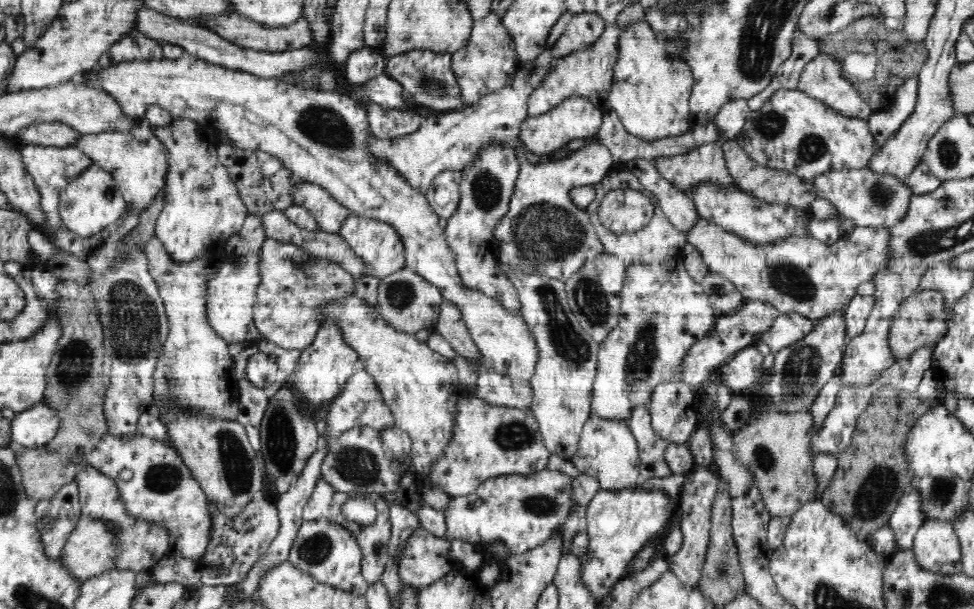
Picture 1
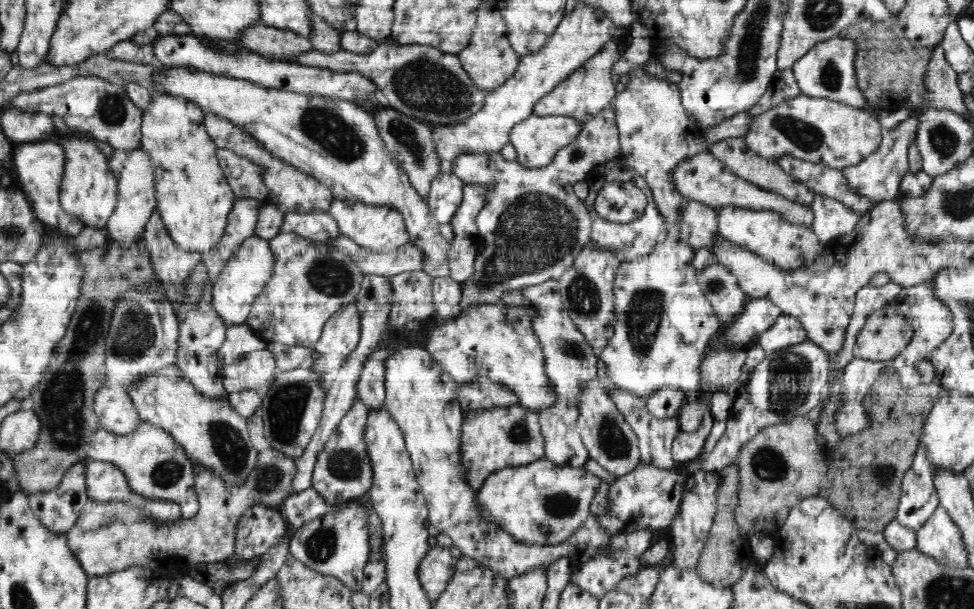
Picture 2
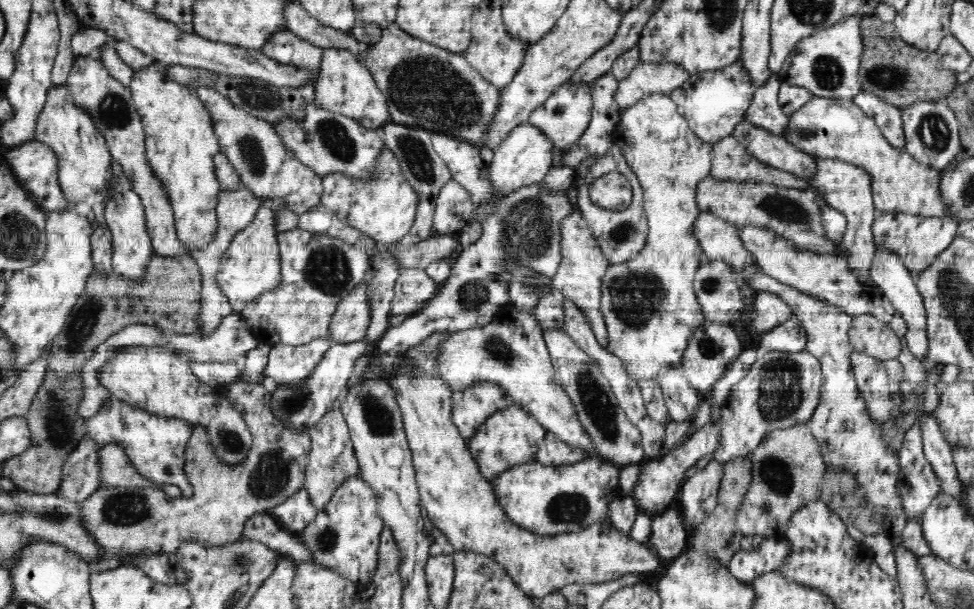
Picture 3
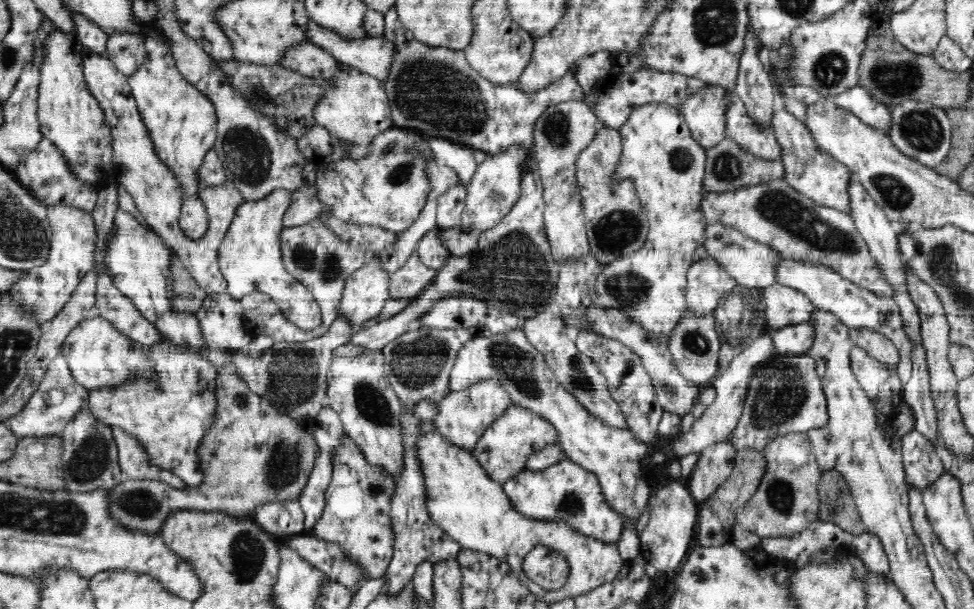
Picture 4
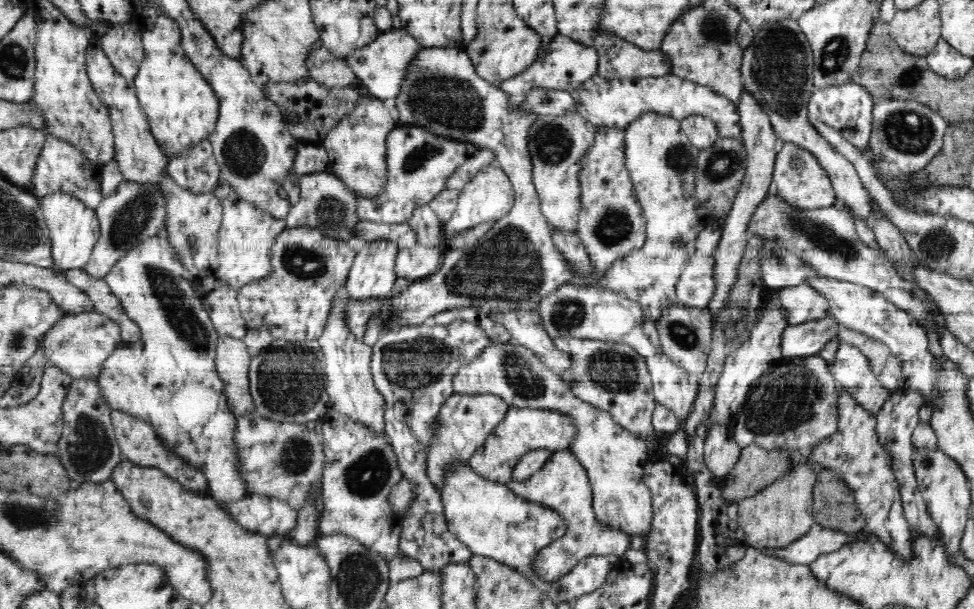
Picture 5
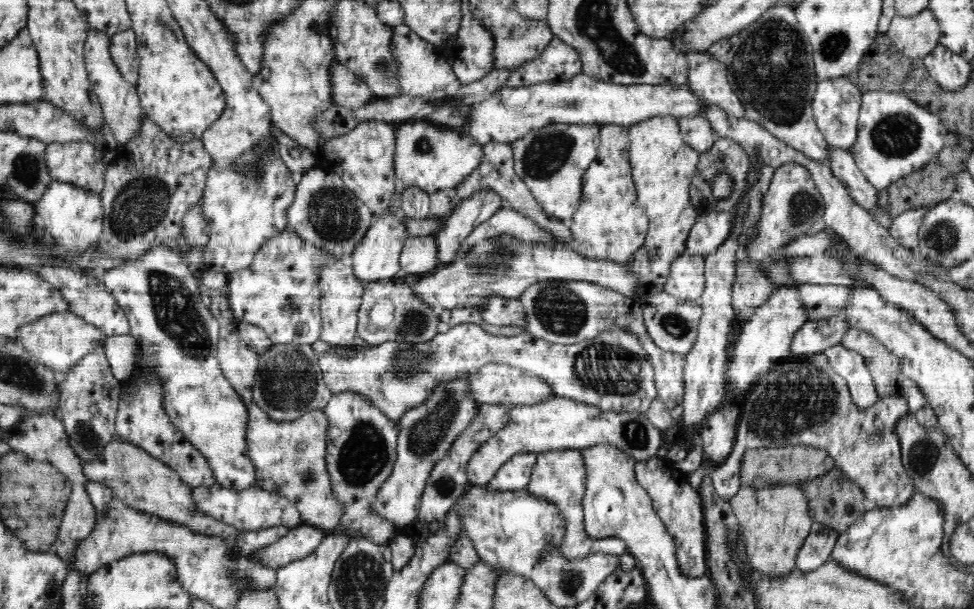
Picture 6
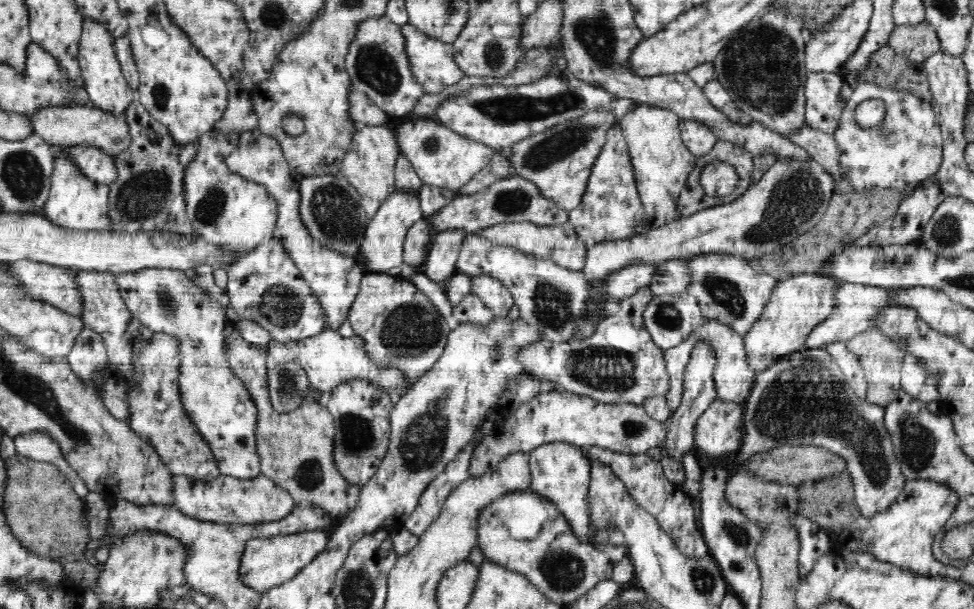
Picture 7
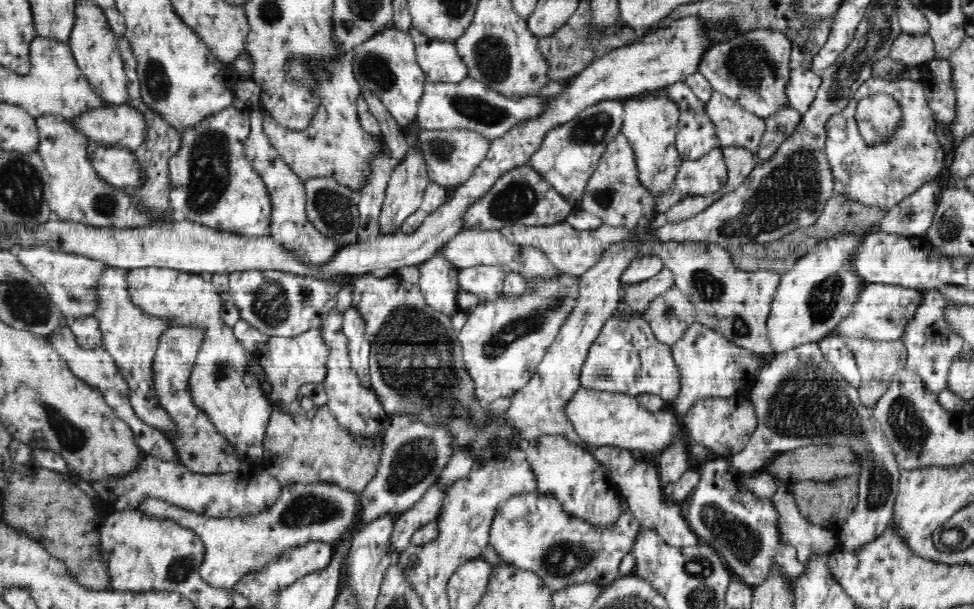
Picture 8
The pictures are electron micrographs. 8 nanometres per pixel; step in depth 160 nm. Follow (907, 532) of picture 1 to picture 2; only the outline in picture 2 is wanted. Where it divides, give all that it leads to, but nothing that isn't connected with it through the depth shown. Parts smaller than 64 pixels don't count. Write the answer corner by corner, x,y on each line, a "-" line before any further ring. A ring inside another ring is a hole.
919,440
916,458
902,478
902,492
895,520
902,526
917,531
938,505
932,465
924,442

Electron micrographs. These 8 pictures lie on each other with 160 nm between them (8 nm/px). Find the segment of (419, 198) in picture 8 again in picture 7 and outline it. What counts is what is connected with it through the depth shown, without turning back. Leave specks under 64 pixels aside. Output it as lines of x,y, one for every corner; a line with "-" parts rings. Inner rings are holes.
398,191
380,205
376,215
369,220
357,258
366,272
386,273
390,268
398,268
403,262
403,246
408,228
423,218
418,193

